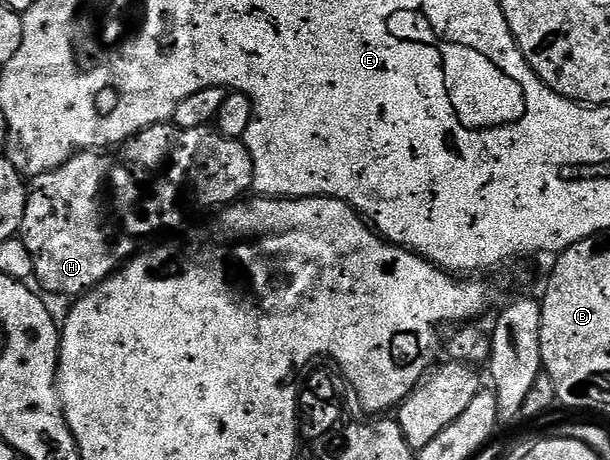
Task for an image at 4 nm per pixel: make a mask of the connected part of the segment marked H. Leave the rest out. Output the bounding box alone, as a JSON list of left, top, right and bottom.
[19,122,253,297]

